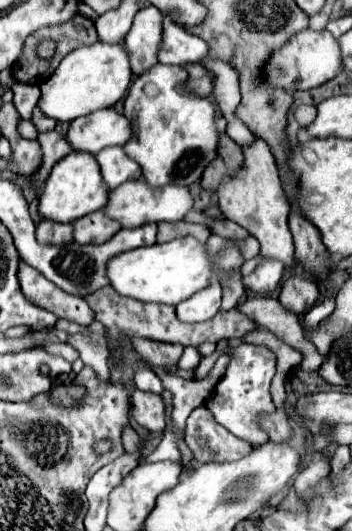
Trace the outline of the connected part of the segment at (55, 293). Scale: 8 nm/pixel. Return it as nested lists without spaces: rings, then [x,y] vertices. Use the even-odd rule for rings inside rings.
[[[22,259],[18,263],[18,283],[30,303],[52,311],[56,317],[74,321],[78,325],[90,325],[94,321],[92,309],[88,307],[88,303],[84,303],[82,297],[60,291],[52,281],[48,281]]]

